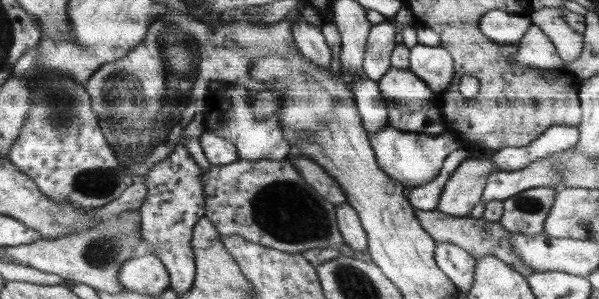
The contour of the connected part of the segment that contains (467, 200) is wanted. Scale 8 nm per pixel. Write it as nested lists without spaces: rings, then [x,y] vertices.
[[[468,158],[466,161],[463,161],[459,168],[451,175],[449,181],[445,183],[441,199],[439,199],[439,205],[437,205],[436,209],[447,215],[469,216],[473,206],[480,202],[488,174],[493,171],[499,170],[493,166],[491,159],[476,160]]]

